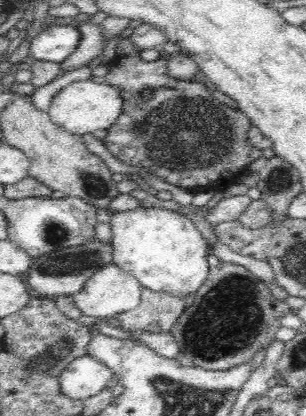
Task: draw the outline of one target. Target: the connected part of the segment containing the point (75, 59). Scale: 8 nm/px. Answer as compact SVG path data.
M81 17L77 27L80 30L82 39L74 53L60 64L63 73L71 70L71 68L79 68L81 64L91 62L93 58L100 56L101 48L103 48L103 35L101 35L99 25L91 25L87 23L85 18Z

